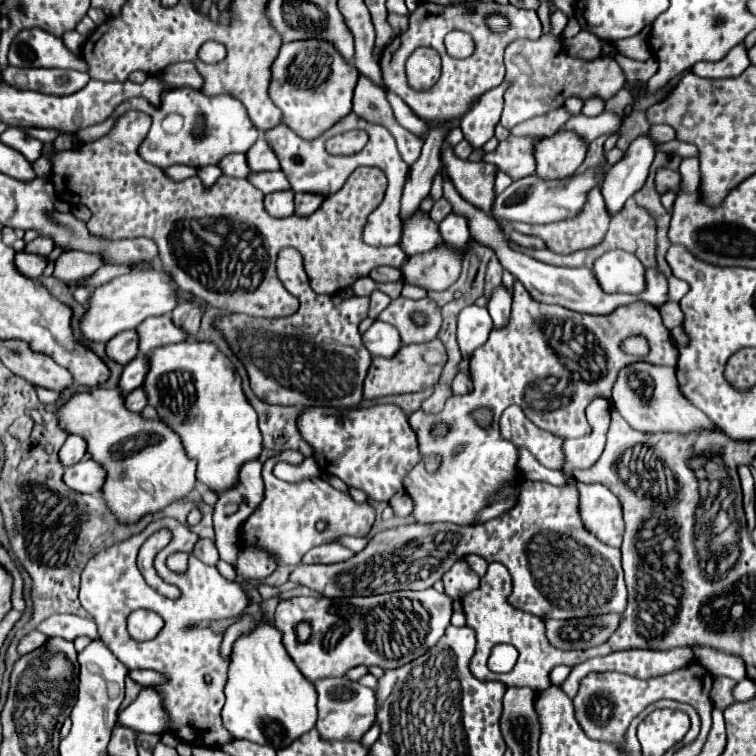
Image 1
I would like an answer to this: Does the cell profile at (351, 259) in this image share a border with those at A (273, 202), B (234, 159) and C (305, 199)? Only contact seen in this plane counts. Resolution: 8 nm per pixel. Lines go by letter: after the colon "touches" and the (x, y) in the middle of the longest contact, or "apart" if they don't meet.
A: touches (271, 214)
B: touches (234, 176)
C: touches (311, 212)

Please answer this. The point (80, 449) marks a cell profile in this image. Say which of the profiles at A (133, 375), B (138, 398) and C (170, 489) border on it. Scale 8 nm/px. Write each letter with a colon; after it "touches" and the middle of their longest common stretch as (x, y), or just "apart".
A: apart
B: apart
C: touches (82, 438)

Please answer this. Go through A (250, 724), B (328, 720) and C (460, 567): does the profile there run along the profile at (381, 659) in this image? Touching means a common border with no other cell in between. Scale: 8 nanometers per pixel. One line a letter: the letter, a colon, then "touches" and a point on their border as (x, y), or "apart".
A: touches (289, 654)
B: touches (328, 677)
C: touches (448, 595)

